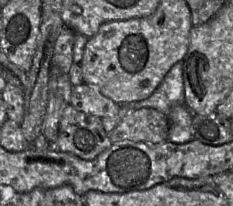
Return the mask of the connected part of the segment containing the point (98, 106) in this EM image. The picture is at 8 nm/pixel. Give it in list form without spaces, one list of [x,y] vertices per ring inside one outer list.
[[[86,83],[72,88],[70,104],[78,111],[100,118],[116,116],[121,108],[121,104],[117,104],[103,95],[98,88]]]

